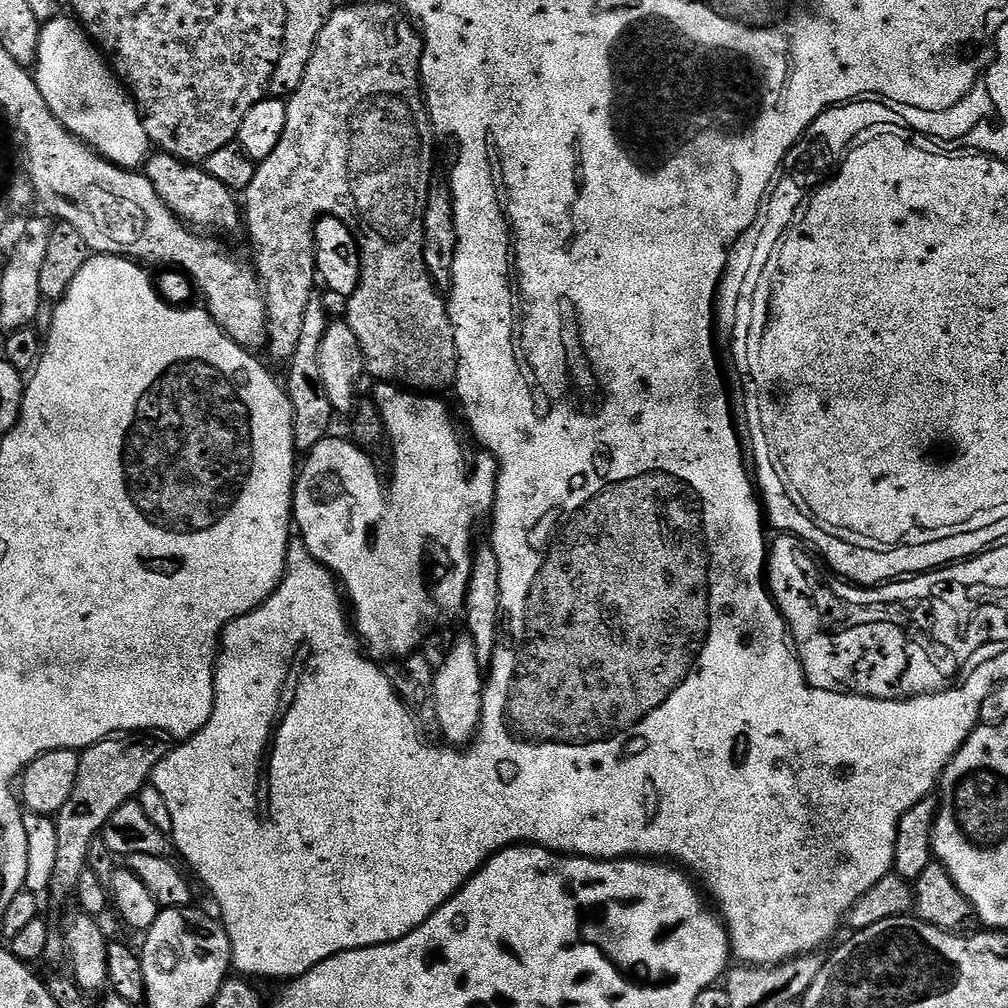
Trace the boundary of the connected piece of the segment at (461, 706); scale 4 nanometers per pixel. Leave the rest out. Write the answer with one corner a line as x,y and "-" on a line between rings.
464,634
461,640
452,644
452,649
444,656
436,677
430,680
434,694
434,710
436,711
436,727
439,735
445,736
447,743
452,746
467,746
476,738
482,718
482,702
486,676
478,662
476,647
472,637

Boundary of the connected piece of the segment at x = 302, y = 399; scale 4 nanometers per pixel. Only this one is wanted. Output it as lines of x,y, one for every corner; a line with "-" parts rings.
313,294
302,318
302,336
298,338
298,350
287,365
286,391
294,418
294,442
296,451
300,454
311,452
314,446
318,446
318,442
329,439
331,433
328,431
332,428
334,413
330,398
326,398
326,386
322,386
322,370
318,367
318,354
329,323
328,308
324,305
323,298
320,294

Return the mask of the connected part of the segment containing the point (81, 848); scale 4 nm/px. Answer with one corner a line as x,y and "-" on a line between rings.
124,734
119,738
101,740
100,743
80,752
78,782
74,782
74,791
70,793
66,806
62,806
62,810
54,817
58,830
58,858
54,861
54,878
50,878
48,887
50,896
56,900
69,901
75,897
78,878
82,878
82,874
88,871
90,846
101,835
107,819
124,803
135,801
139,797
140,792
151,781
154,766
158,766
158,762
162,762
162,758
166,758
166,754
171,752
173,747
173,741
163,734

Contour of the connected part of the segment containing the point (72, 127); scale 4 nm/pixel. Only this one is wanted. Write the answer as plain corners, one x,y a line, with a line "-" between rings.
58,14
41,27
34,65
38,90
67,132
93,148
102,159
120,168
139,169
150,155
140,110
80,21
68,16

